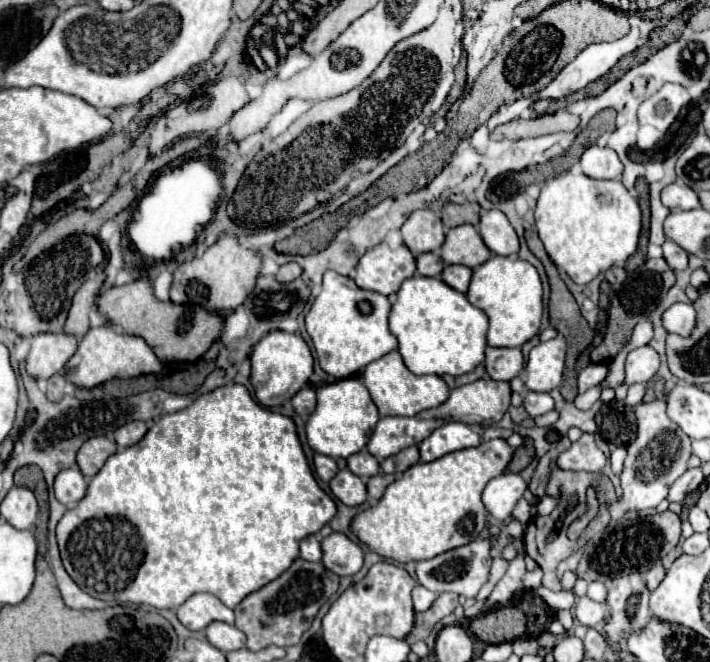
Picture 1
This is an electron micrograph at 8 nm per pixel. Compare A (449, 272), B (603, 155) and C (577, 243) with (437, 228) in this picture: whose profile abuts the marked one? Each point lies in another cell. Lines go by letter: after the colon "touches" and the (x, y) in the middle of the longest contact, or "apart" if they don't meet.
A: apart
B: apart
C: apart

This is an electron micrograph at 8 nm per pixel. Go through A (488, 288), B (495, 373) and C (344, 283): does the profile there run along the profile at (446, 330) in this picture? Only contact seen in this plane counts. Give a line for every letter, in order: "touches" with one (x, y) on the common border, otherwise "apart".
A: touches (485, 315)
B: touches (484, 354)
C: touches (389, 326)

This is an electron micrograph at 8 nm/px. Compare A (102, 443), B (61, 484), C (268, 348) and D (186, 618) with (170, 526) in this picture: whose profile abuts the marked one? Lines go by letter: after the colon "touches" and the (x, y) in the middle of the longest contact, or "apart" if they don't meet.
A: touches (103, 464)
B: touches (83, 496)
C: touches (264, 406)
D: touches (207, 593)

